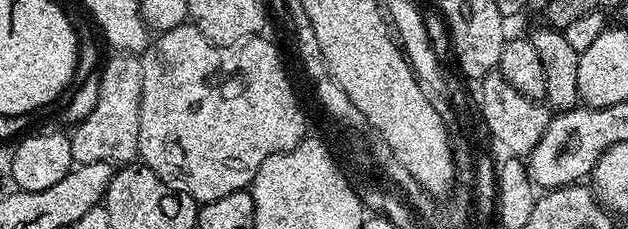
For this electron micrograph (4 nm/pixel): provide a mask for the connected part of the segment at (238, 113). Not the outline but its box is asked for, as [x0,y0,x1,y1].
[138,22,308,205]

